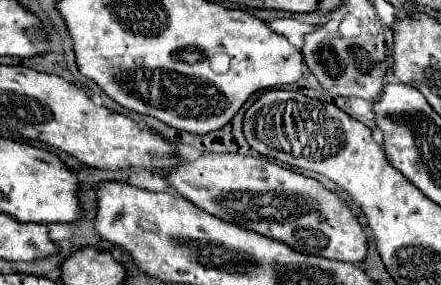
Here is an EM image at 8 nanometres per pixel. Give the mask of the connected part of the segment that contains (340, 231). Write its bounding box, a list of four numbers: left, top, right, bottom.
[167,154,367,264]

